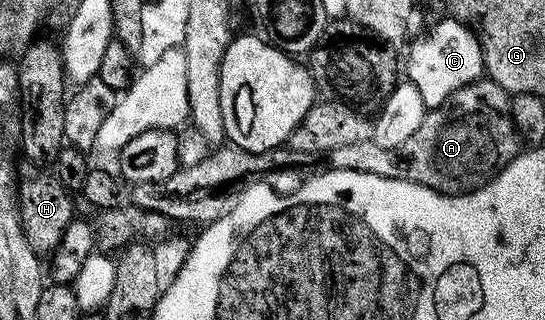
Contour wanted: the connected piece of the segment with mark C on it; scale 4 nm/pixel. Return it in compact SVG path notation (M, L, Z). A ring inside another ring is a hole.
M445 16L442 22L430 28L426 38L415 38L408 43L409 55L403 58L403 74L407 81L419 88L427 108L441 106L459 88L478 81L485 74L481 41L472 26L458 22L452 16Z

